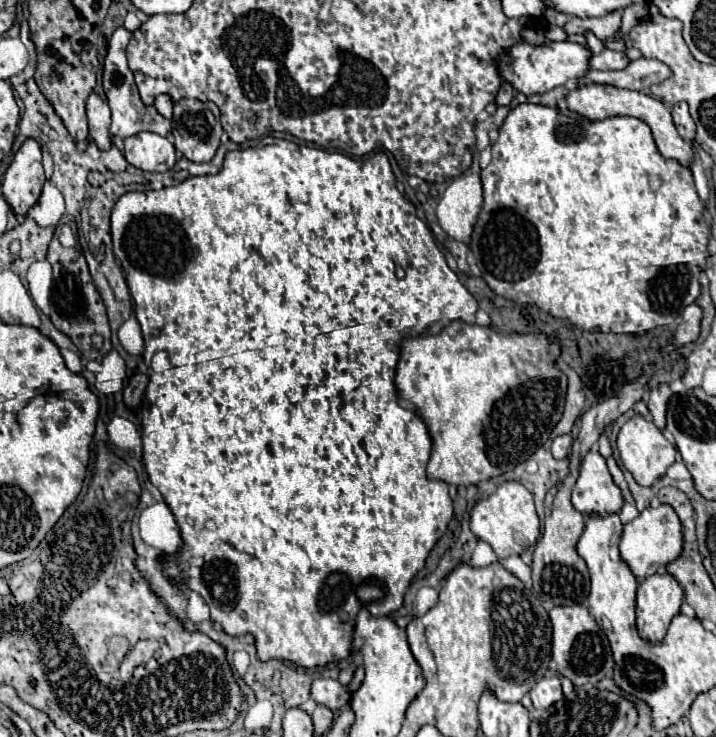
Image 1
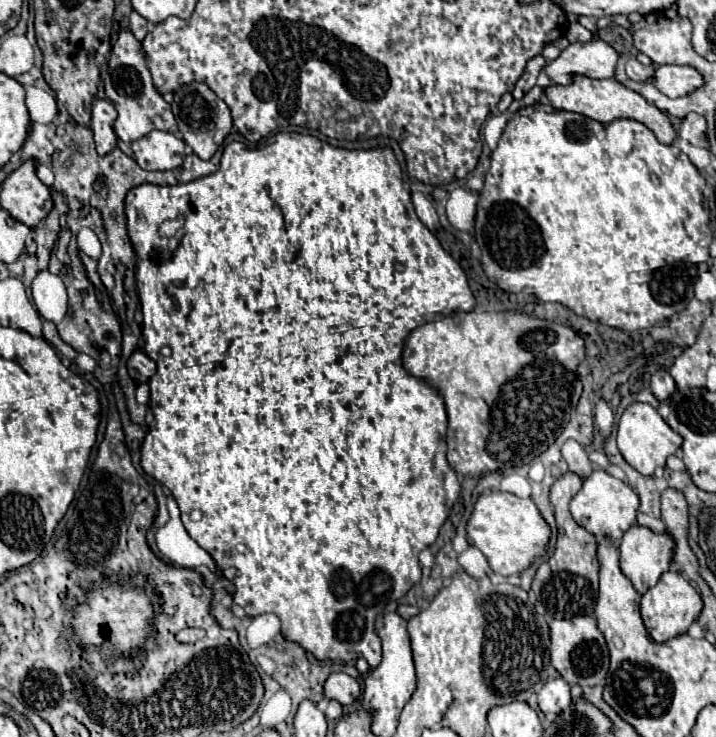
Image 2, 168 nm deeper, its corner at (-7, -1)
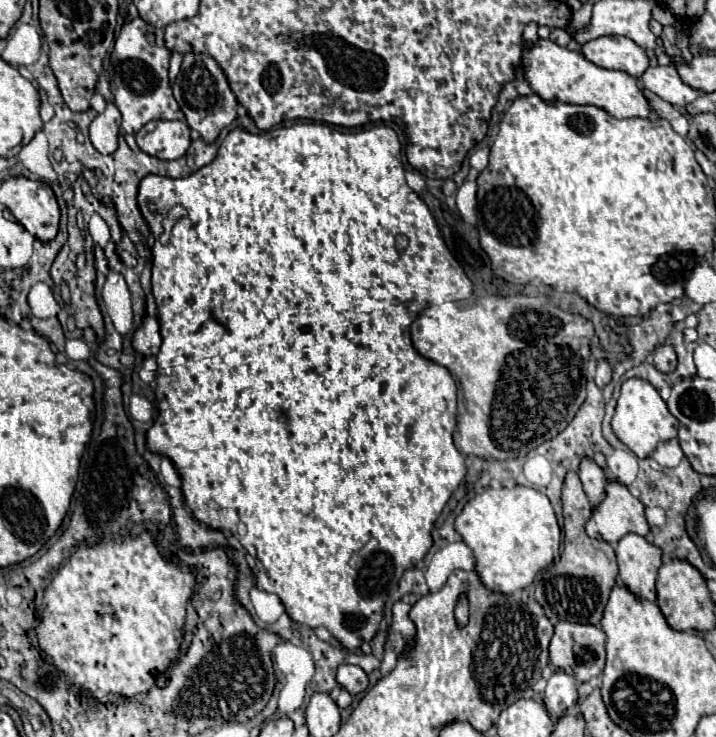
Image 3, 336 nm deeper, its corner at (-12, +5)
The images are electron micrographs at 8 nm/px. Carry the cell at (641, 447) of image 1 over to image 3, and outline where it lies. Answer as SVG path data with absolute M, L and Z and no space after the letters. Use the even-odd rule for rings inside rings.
M628 379L628 381L622 383L622 391L620 391L620 397L618 397L616 413L614 413L614 419L612 419L612 429L614 429L616 437L632 453L636 453L636 457L646 459L656 451L656 447L660 443L676 439L678 427L680 427L680 421L668 411L666 403L662 401L658 391L648 381Z

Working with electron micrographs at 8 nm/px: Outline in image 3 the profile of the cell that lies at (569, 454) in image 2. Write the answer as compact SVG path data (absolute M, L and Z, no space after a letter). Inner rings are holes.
M582 457L580 461L580 469L578 469L578 475L580 475L580 481L582 481L582 487L590 499L592 505L600 503L602 497L604 497L604 471L594 463L592 457Z

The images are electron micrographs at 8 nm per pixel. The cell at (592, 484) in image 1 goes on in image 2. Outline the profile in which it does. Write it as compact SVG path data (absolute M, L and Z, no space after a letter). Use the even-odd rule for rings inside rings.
M595 469L585 479L581 491L571 499L573 519L595 537L609 537L611 541L619 541L629 527L637 525L637 509L639 509L637 493L627 483L615 479L603 469Z

